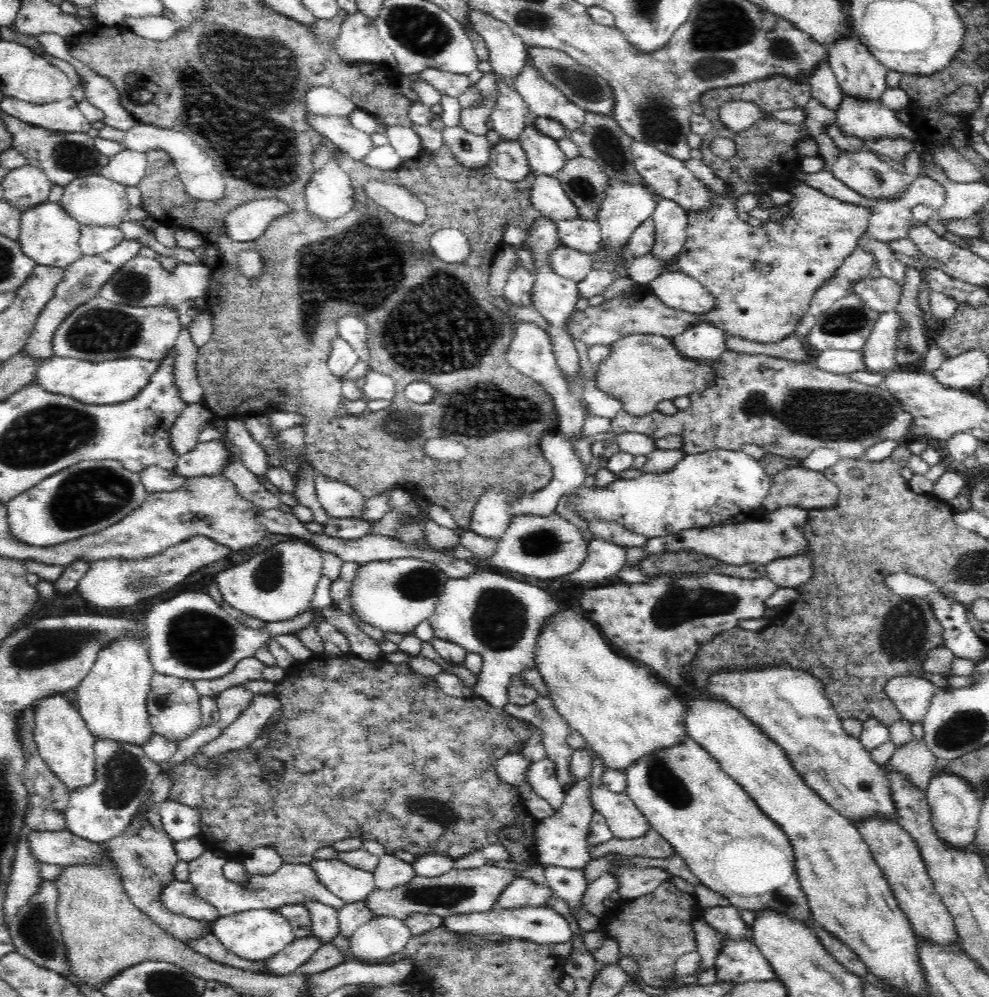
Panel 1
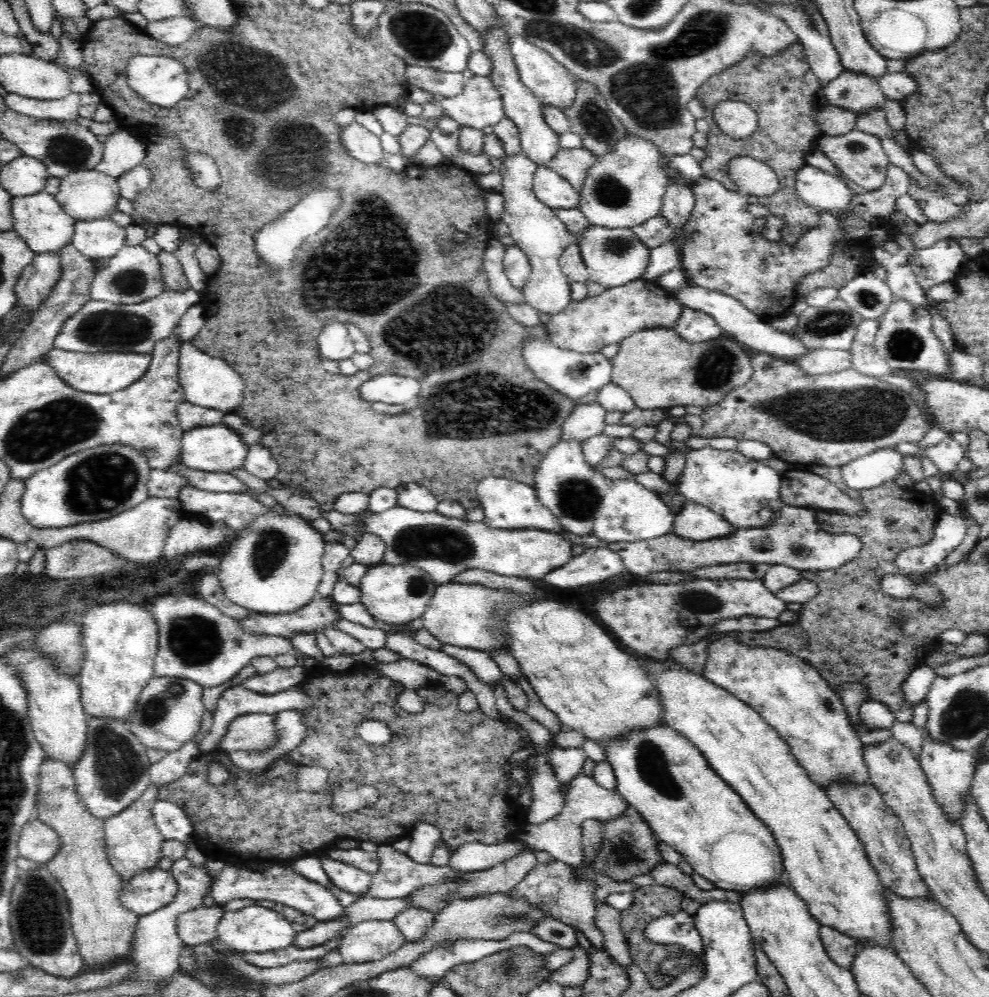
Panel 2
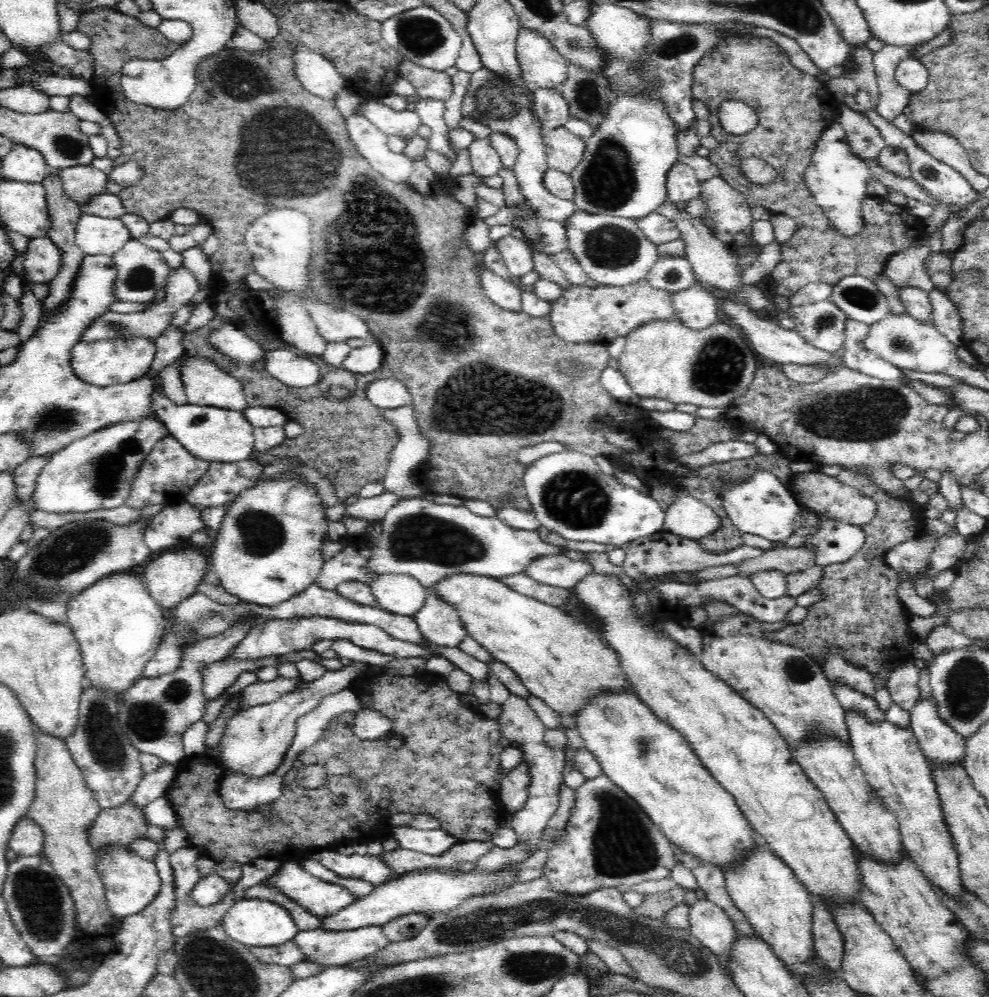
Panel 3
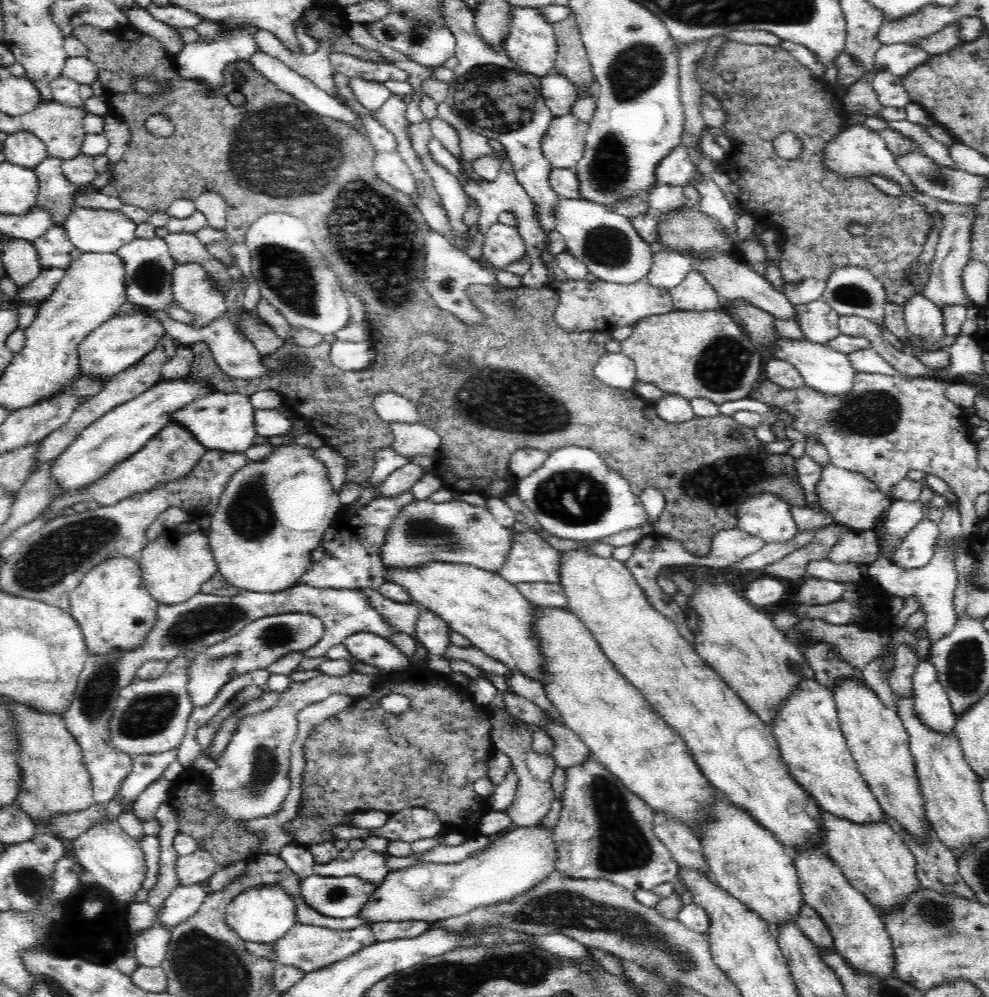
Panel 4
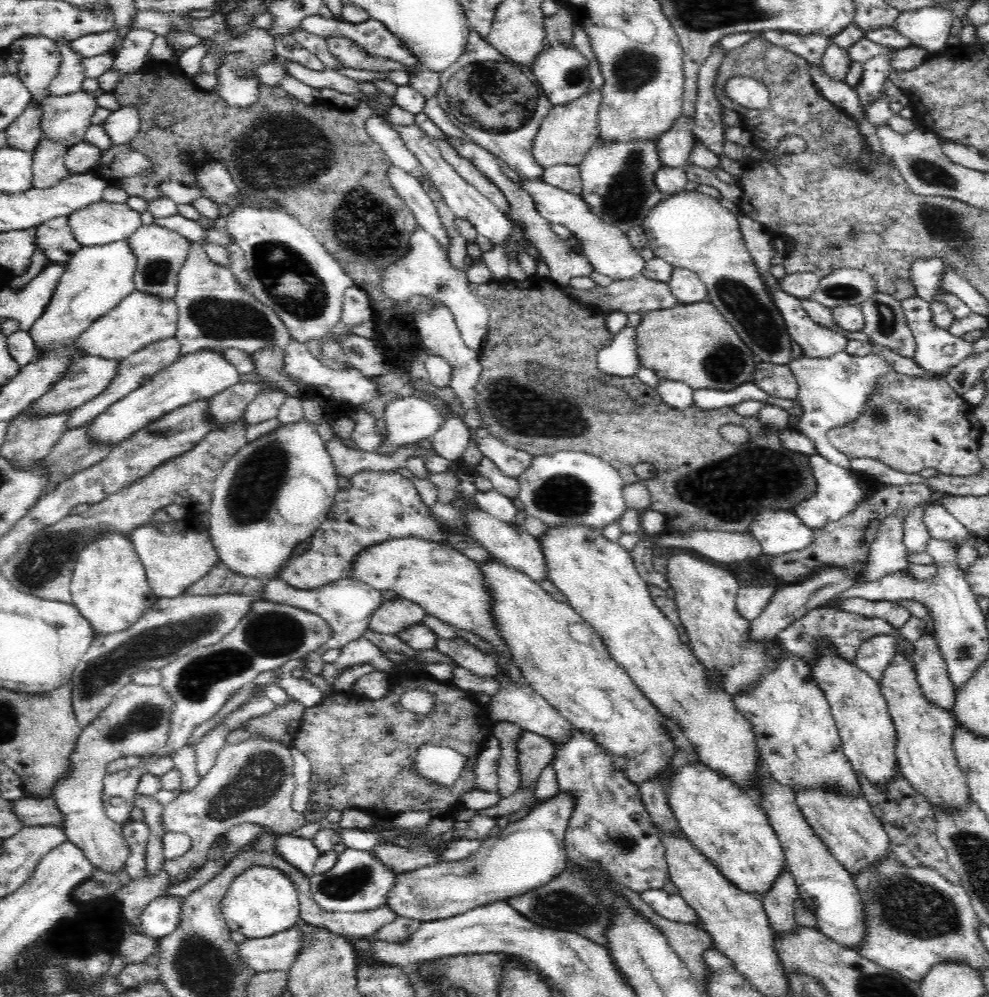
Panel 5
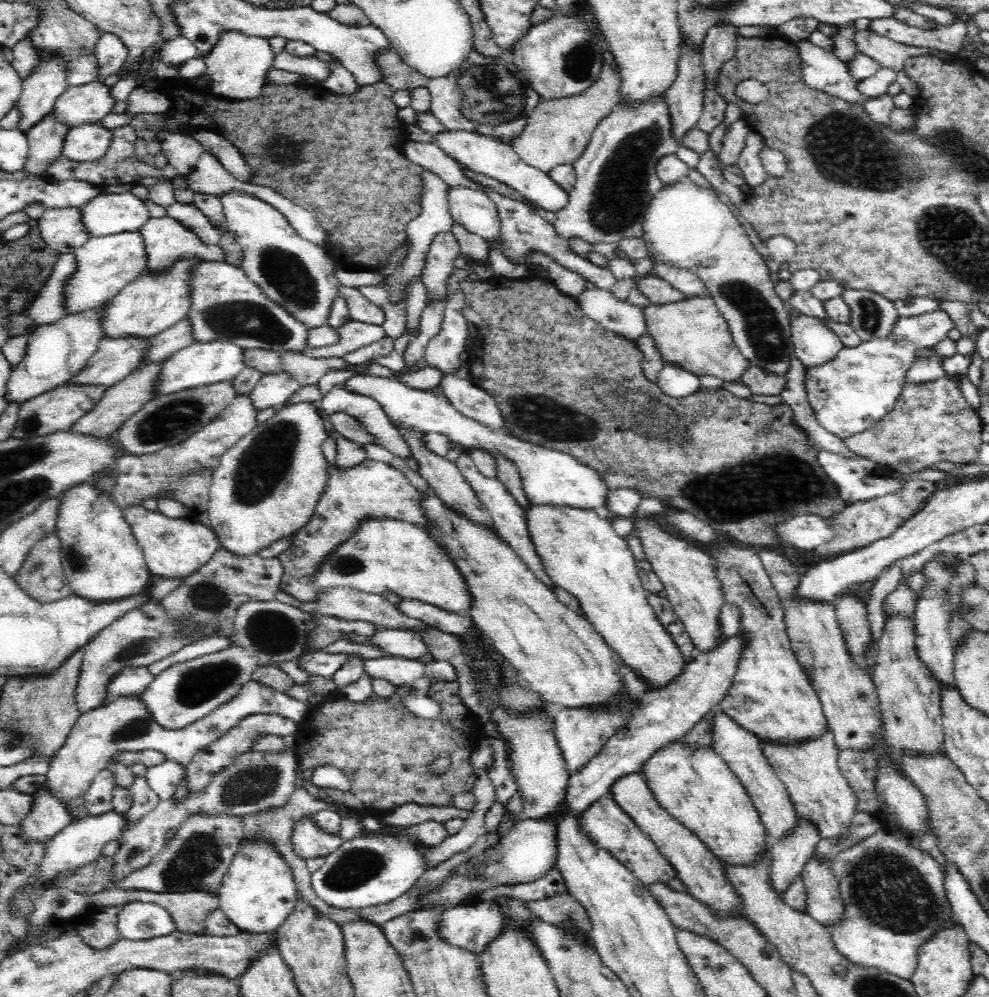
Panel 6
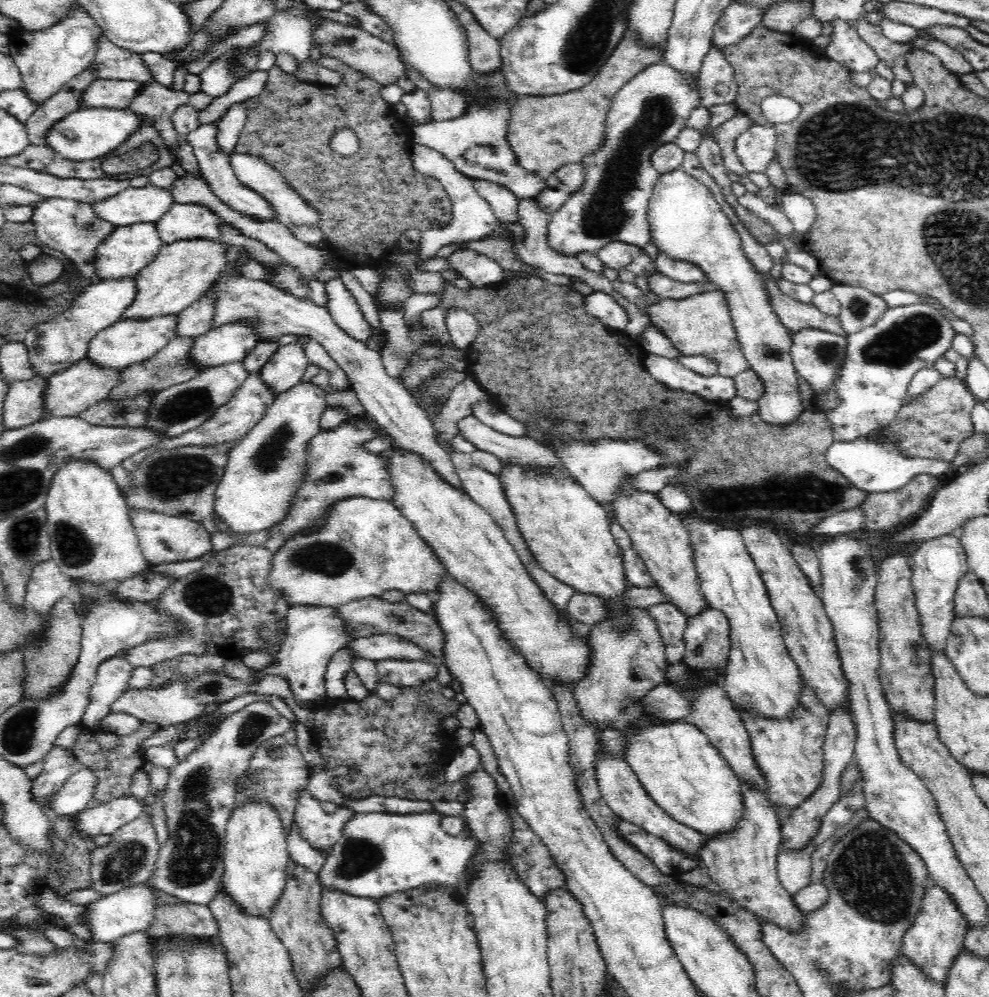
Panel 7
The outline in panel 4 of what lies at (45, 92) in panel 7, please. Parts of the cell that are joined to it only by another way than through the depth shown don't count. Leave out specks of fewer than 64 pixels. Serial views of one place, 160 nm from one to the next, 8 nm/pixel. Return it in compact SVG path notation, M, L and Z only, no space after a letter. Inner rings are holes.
M17 133L8 135L3 149L6 161L14 167L35 171L47 157L46 146L34 134Z

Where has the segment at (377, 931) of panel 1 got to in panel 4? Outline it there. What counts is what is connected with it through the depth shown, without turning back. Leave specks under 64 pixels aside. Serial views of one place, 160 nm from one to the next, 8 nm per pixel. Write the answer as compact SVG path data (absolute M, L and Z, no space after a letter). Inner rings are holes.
M297 922L288 930L286 936L282 937L278 942L274 942L276 943L276 960L273 962L298 966L298 968L307 973L348 958L352 954L376 944L378 941L371 925L360 925L348 930L342 930L308 926Z

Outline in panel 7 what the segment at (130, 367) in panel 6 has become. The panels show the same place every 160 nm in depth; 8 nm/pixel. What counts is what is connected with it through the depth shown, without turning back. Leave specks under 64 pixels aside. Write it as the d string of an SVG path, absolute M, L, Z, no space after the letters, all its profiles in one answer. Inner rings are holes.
M177 315L158 316L152 320L123 320L121 318L106 330L96 334L96 338L90 342L87 357L97 368L122 372L128 366L152 358L174 338L176 330Z

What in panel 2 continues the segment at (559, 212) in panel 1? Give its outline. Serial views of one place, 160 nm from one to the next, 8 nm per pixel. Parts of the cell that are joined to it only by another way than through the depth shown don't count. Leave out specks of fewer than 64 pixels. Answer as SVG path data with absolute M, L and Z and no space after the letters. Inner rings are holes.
M537 166L533 191L542 205L554 211L579 209L580 194L548 166Z

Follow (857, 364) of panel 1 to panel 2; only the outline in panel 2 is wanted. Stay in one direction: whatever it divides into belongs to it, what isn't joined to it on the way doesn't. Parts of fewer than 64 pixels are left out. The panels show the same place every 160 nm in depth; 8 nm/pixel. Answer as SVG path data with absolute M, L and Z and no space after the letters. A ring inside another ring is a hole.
M814 349L808 350L797 360L800 367L813 375L842 372L853 368L852 353L848 350Z

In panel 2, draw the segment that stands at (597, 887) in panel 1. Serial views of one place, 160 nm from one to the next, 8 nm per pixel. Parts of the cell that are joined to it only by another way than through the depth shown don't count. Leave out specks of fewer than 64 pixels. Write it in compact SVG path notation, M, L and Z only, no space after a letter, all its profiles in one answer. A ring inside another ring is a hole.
M664 861L656 864L650 872L633 876L625 881L628 884L636 884L638 887L648 885L669 886L701 905L710 902L710 900L730 903L742 901L742 897L738 893L732 893L732 891L722 890L721 888L714 888L709 892L700 890L690 876L684 874L676 865Z

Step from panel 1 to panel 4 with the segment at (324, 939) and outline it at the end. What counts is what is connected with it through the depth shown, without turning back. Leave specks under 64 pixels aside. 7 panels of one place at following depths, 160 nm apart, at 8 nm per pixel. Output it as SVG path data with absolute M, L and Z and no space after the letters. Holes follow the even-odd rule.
M314 874L301 879L299 891L306 905L315 912L341 920L357 915L374 894L375 888L355 876L332 878ZM208 882L178 885L172 891L164 906L156 908L161 928L170 930L178 923L188 920L190 916L194 916L212 893Z

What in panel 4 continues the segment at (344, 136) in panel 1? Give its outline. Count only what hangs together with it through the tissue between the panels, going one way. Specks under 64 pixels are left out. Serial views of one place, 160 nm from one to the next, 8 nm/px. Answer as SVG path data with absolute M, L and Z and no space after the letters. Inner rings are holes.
M256 49L249 58L249 63L254 65L254 68L260 73L262 73L266 78L270 79L270 81L276 83L280 89L288 91L288 93L294 95L296 99L306 103L307 108L313 110L316 113L320 113L322 115L326 115L328 118L333 118L334 120L340 121L342 124L349 126L352 130L354 130L360 137L364 137L364 139L370 142L371 137L366 129L366 125L364 125L364 121L360 119L360 116L349 106L344 104L344 102L340 102L337 98L334 98L331 94L324 92L321 88L318 88L314 82L310 79L298 74L296 71L292 70L292 68L288 67L282 59L278 58L278 56L268 54L268 51L262 51L260 49ZM373 146L371 153L373 154L373 166L378 178L392 187L413 196L415 200L418 200L415 195L416 179L408 167L408 164L402 159L402 156L397 151L385 152L384 150L379 150Z

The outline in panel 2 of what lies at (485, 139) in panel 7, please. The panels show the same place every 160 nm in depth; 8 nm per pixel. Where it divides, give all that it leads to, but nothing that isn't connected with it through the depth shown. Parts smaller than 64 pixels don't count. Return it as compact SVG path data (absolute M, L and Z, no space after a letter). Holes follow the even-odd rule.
M591 224L590 228L582 232L582 236L578 236L574 242L582 251L590 282L611 289L642 279L649 261L650 249L632 232L632 229L606 230Z

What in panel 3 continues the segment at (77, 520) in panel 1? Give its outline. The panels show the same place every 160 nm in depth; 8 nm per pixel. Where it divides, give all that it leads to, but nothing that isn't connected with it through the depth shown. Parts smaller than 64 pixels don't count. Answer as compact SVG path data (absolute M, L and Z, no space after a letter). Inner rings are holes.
M145 419L140 423L108 426L86 438L80 438L54 454L39 470L31 496L33 508L42 513L72 514L76 512L76 514L85 515L86 512L94 512L94 510L112 510L112 508L126 505L132 492L132 484L136 482L146 456L154 450L154 445L166 434L168 434L168 429L164 427L161 420Z

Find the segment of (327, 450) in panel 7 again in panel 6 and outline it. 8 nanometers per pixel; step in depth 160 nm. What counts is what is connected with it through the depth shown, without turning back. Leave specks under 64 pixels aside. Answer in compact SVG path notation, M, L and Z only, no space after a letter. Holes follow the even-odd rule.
M366 458L348 470L338 470L331 464L328 486L316 506L312 520L308 522L308 526L291 537L294 546L277 556L283 566L280 589L298 599L313 601L319 593L314 576L322 570L324 562L334 554L334 550L338 550L344 542L358 534L358 530L370 518L401 520L427 531L432 530L434 525L426 515L420 494L421 492L410 484L410 480L404 474L374 460Z

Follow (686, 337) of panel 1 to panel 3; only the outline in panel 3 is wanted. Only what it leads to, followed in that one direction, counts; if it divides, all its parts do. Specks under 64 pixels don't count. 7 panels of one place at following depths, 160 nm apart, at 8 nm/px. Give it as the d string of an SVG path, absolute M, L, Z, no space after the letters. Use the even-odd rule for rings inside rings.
M694 287L672 294L675 318L690 330L702 330L719 322L716 296L713 289Z

